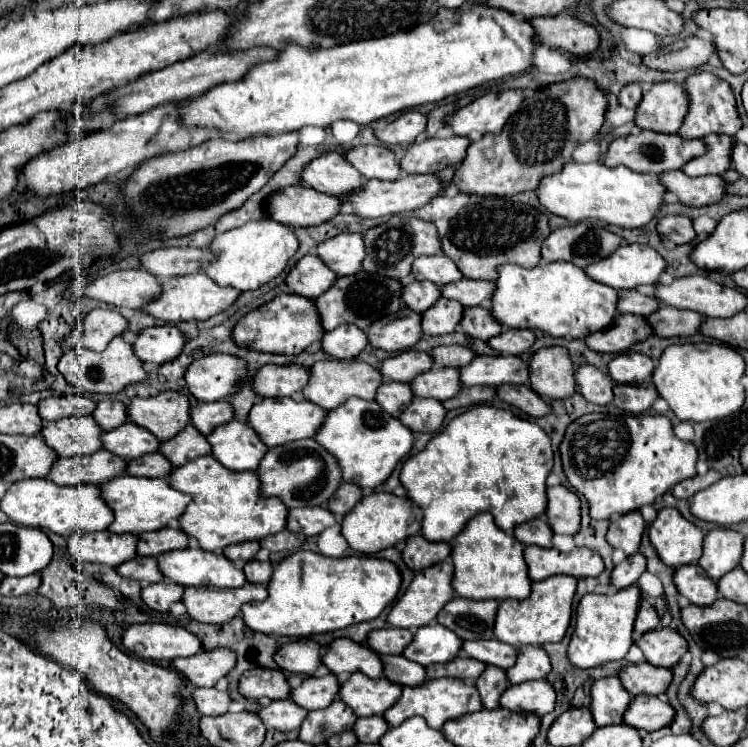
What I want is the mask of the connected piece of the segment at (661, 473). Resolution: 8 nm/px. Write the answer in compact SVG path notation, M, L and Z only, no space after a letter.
M589 413L575 419L563 441L561 459L569 483L587 497L589 513L593 519L609 519L613 513L637 511L643 505L653 503L663 493L671 491L679 481L697 475L697 449L691 441L681 441L673 433L673 425L663 415L609 415L609 413Z

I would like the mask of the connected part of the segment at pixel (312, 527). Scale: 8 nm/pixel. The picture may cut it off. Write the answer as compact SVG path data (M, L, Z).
M297 507L297 509L289 509L289 517L287 517L287 529L301 533L305 537L319 535L335 523L337 517L327 507Z

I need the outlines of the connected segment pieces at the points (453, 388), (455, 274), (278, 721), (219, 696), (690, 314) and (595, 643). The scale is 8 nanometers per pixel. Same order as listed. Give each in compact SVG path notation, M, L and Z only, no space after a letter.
M433 367L433 371L417 375L411 387L415 397L433 397L437 401L447 401L463 389L461 373L455 367Z
M443 253L431 255L431 257L419 257L413 263L411 271L417 281L433 281L437 285L447 285L447 283L463 279L459 267Z
M281 699L281 701L271 701L267 707L263 707L259 711L261 719L277 729L277 731L293 731L299 729L301 723L307 717L307 709L303 709L301 705L297 705L293 699Z
M201 687L193 693L193 699L197 703L197 711L201 715L223 715L229 711L229 689L217 689L217 687Z
M661 307L649 315L649 323L659 337L691 337L699 333L705 317L697 311L677 311L675 307Z
M637 585L607 595L587 593L577 605L577 627L569 643L569 659L581 669L603 665L605 661L621 661L633 645L633 625L639 613L641 591Z

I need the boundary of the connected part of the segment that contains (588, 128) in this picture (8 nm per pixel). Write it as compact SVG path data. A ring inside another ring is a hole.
M575 77L533 91L501 133L483 135L469 147L453 181L459 191L475 195L509 197L523 191L535 191L543 177L559 173L563 165L573 159L573 151L581 143L595 139L603 125L605 109L607 99L603 91L589 79Z

